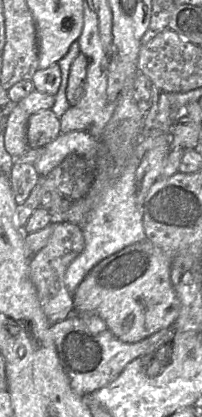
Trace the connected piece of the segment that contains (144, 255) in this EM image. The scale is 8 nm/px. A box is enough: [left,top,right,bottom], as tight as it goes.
[73,240,180,343]

